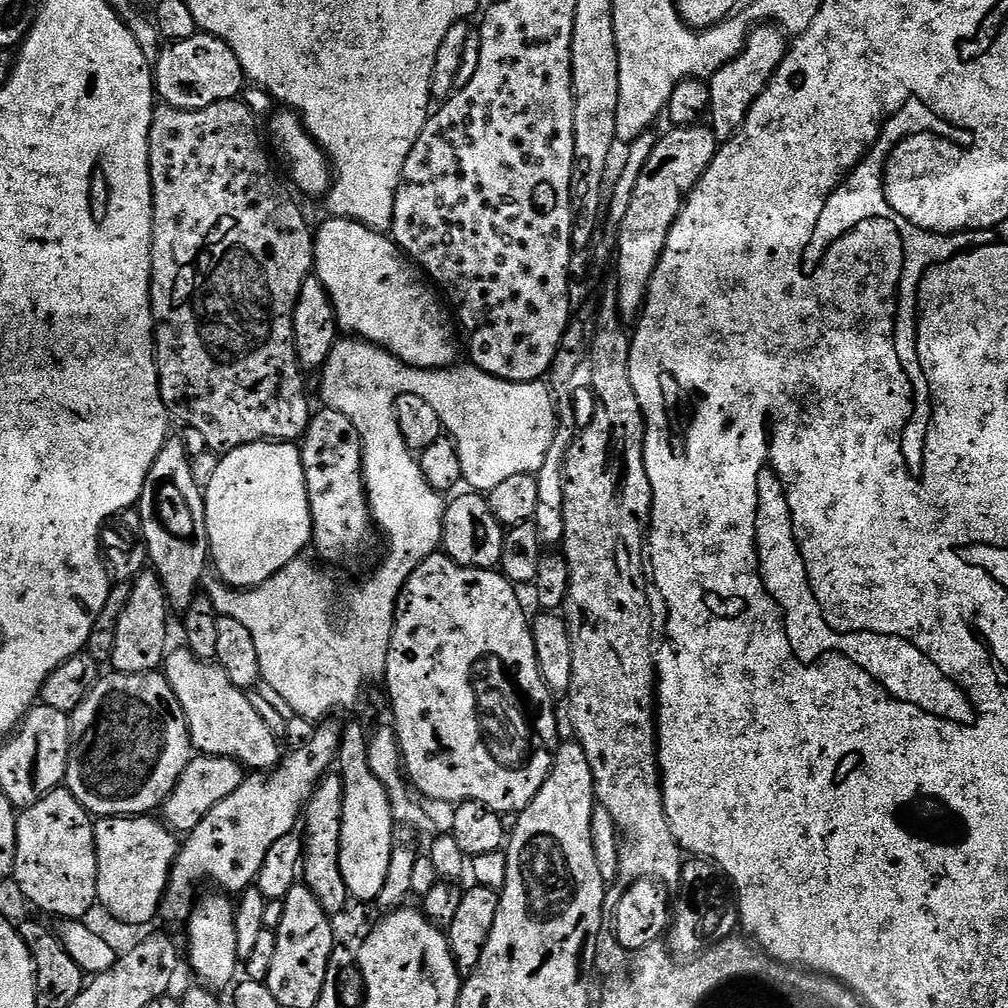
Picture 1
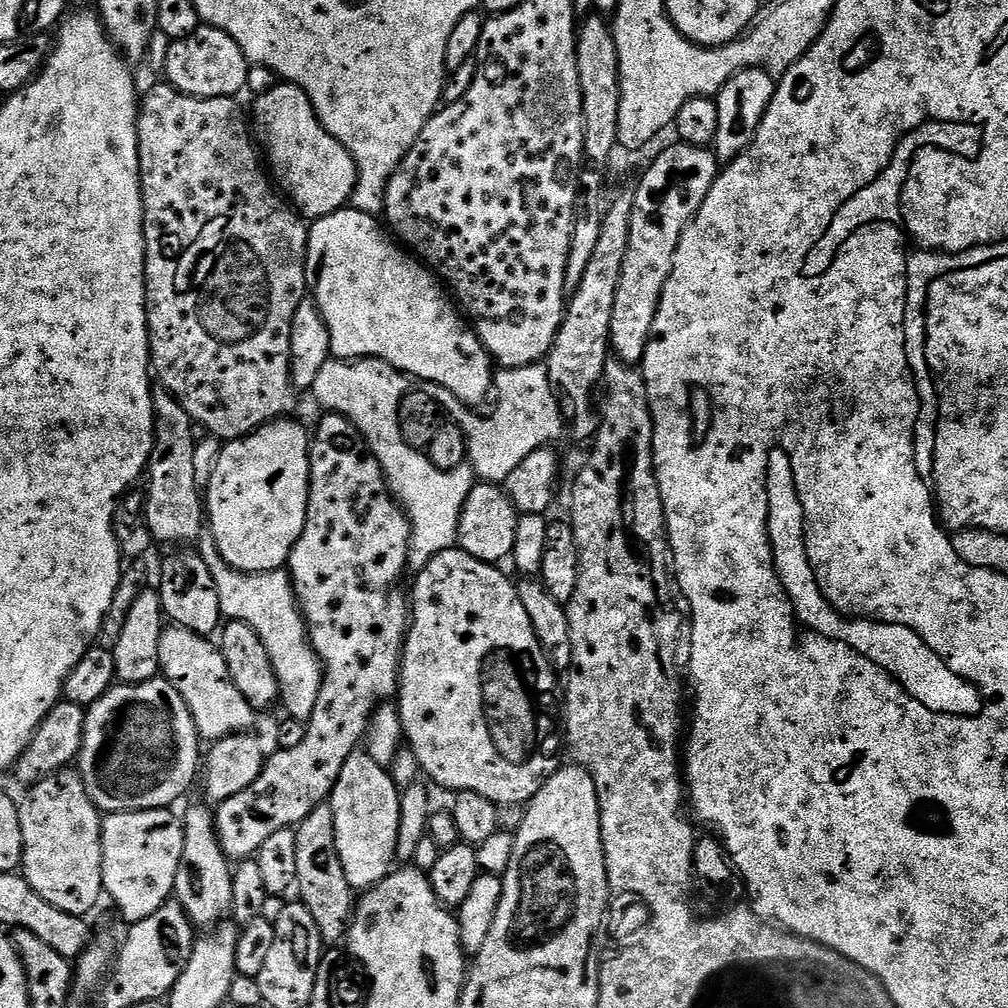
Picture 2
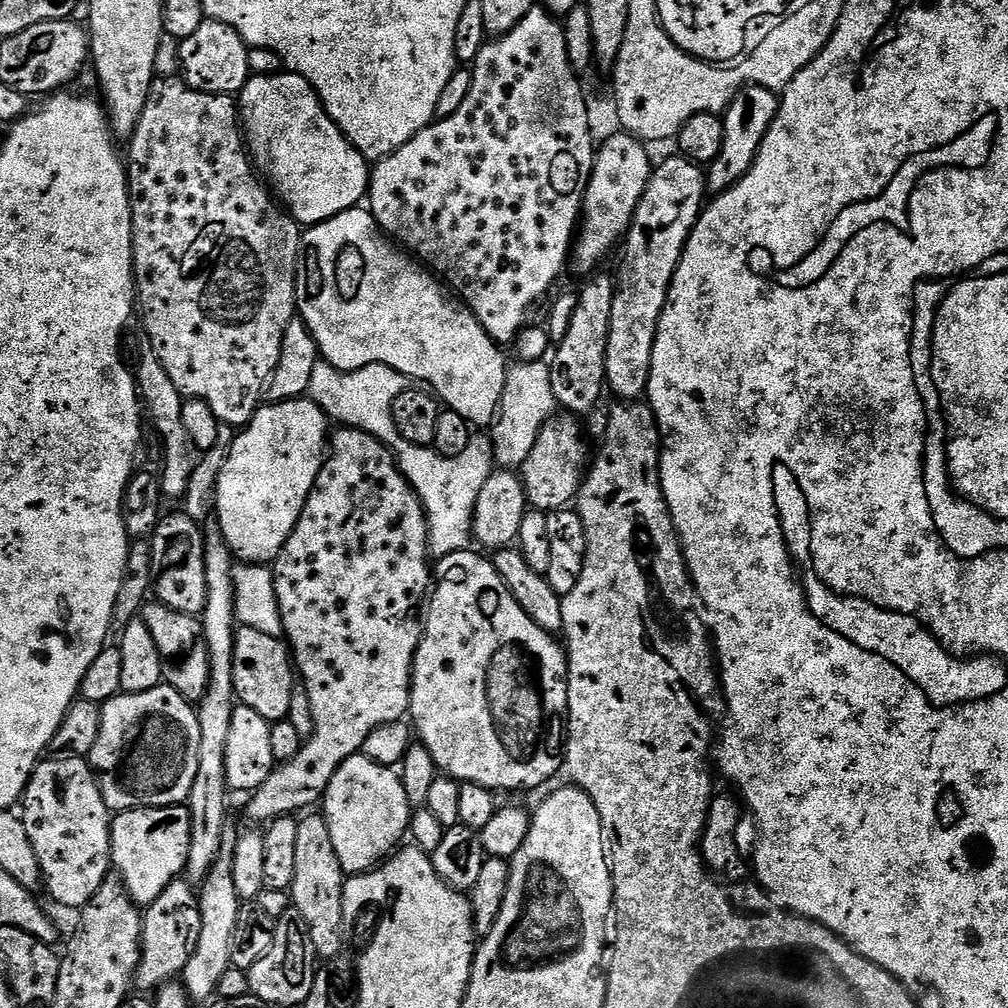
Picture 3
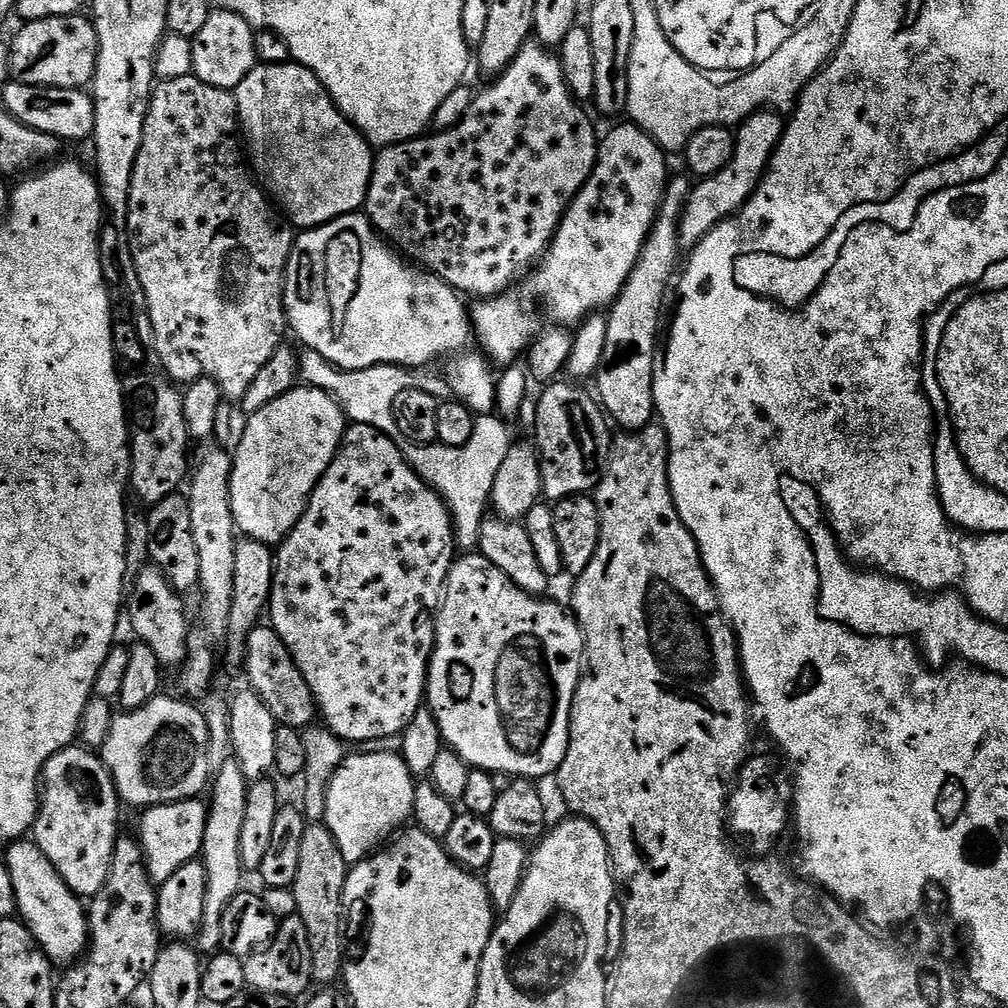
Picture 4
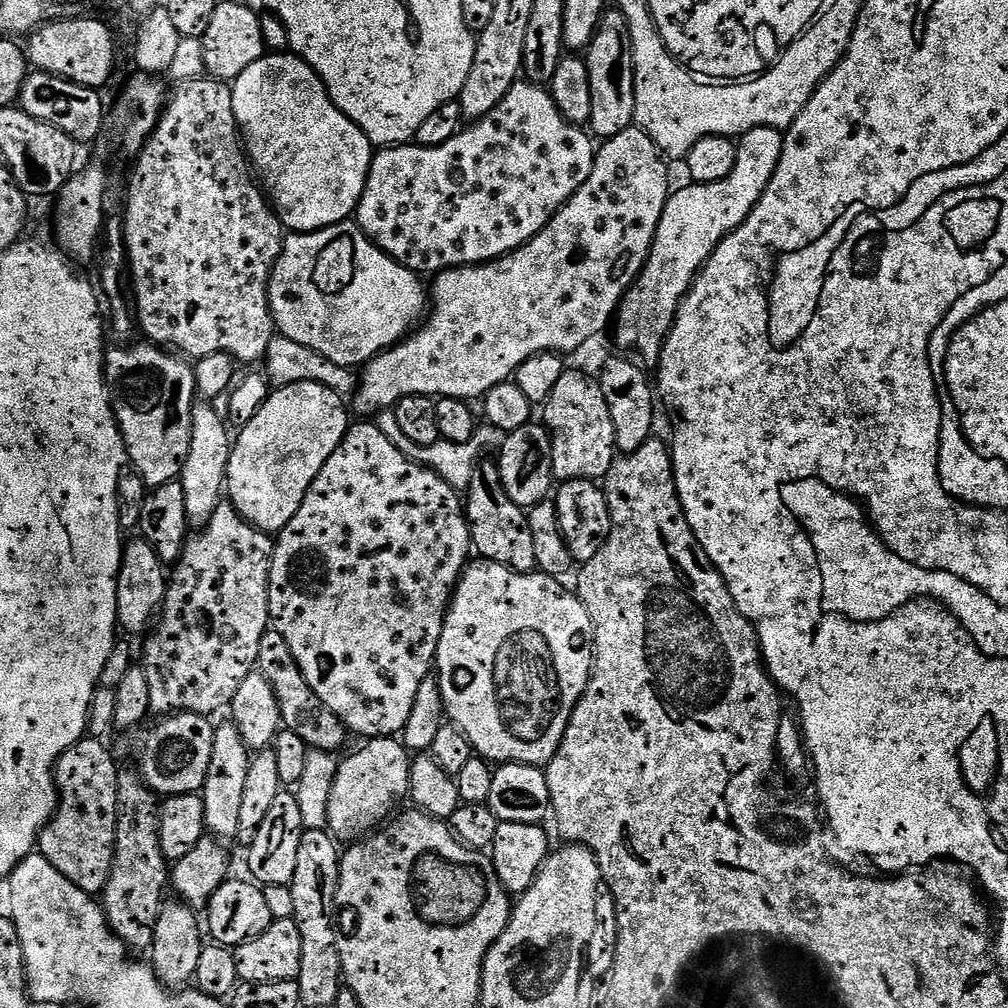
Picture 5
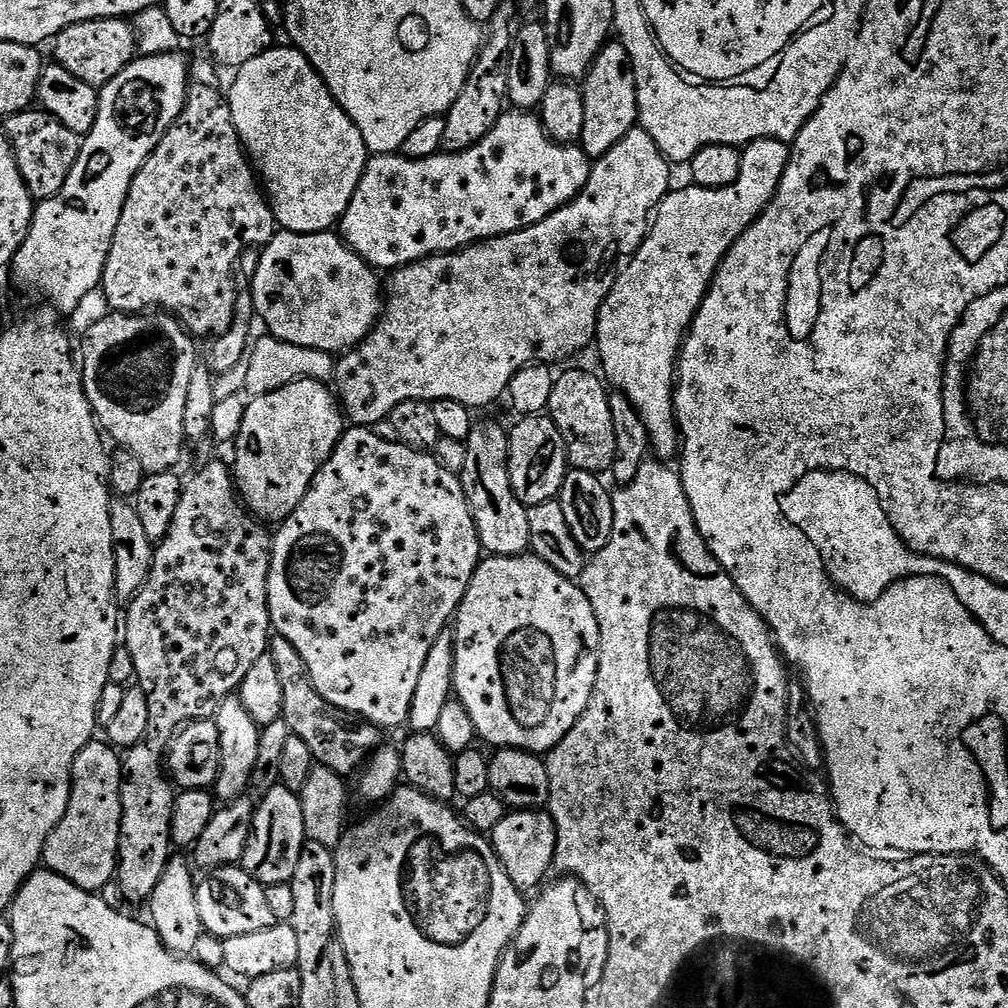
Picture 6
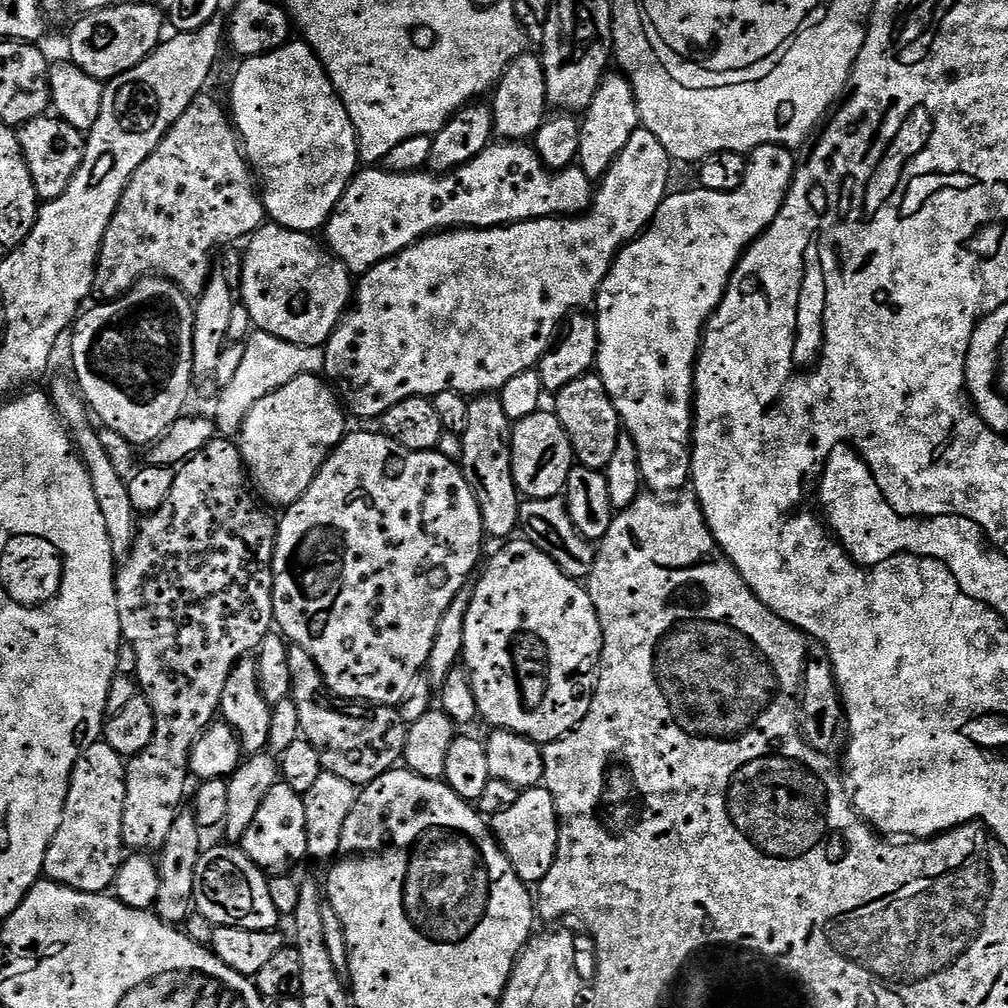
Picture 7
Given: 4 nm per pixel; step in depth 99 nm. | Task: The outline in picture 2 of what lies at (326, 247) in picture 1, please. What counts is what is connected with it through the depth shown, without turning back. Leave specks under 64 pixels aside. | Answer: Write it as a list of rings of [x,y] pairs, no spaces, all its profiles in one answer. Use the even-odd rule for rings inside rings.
[[[345,206],[309,227],[308,261],[304,269],[308,275],[311,299],[315,301],[329,331],[331,355],[337,360],[349,362],[369,358],[384,360],[409,378],[417,376],[432,384],[428,386],[450,390],[450,394],[462,403],[477,406],[490,396],[494,388],[492,357],[476,337],[475,331],[464,329],[465,317],[450,299],[445,285],[415,255],[393,242],[382,224],[380,229],[379,223],[381,221],[373,213]]]

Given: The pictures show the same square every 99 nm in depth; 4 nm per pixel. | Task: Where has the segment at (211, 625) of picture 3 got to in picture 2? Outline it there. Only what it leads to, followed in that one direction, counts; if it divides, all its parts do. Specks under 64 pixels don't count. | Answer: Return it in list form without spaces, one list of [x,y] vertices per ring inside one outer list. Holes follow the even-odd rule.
[[[201,803],[192,804],[182,812],[184,841],[182,862],[178,862],[178,874],[174,878],[174,899],[180,903],[197,929],[208,930],[231,913],[234,868],[220,845],[213,809],[207,803]]]

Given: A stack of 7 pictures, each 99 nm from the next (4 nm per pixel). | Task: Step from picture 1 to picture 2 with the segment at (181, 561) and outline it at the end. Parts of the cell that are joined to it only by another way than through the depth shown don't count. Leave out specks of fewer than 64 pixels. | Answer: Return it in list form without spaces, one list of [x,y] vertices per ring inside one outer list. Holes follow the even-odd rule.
[[[153,387],[152,405],[156,415],[156,441],[152,443],[152,459],[148,461],[146,469],[148,488],[146,487],[144,513],[148,523],[148,533],[152,535],[152,539],[157,545],[188,546],[191,545],[188,544],[191,540],[192,543],[199,541],[200,532],[206,526],[206,504],[202,499],[201,485],[194,474],[194,450],[198,443],[197,437],[192,437],[194,421],[188,417],[186,410],[182,410],[180,403],[165,388]]]

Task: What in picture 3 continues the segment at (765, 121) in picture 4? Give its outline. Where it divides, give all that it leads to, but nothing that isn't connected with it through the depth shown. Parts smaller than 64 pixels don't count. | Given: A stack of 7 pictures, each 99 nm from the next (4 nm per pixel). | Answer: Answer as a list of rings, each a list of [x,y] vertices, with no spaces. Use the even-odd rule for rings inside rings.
[[[755,86],[741,88],[739,94],[730,102],[727,112],[722,116],[726,130],[726,138],[722,142],[722,154],[718,154],[718,158],[714,158],[714,162],[706,168],[706,188],[709,193],[725,192],[731,184],[743,180],[779,109],[780,96],[777,93]]]

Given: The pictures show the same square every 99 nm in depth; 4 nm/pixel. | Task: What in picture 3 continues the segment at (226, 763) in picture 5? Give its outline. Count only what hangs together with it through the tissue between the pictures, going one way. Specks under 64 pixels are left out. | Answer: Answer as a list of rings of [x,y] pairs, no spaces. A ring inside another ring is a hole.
[[[232,826],[225,827],[220,857],[214,862],[198,894],[202,934],[198,934],[198,946],[194,946],[194,954],[190,954],[190,962],[186,962],[182,973],[183,986],[196,1002],[208,999],[211,1001],[217,995],[216,987],[218,982],[222,982],[222,974],[226,974],[226,970],[232,967],[230,942],[234,942],[234,926],[238,926],[238,914],[242,903],[238,890],[234,890],[234,850],[237,835],[237,829],[232,829]]]

